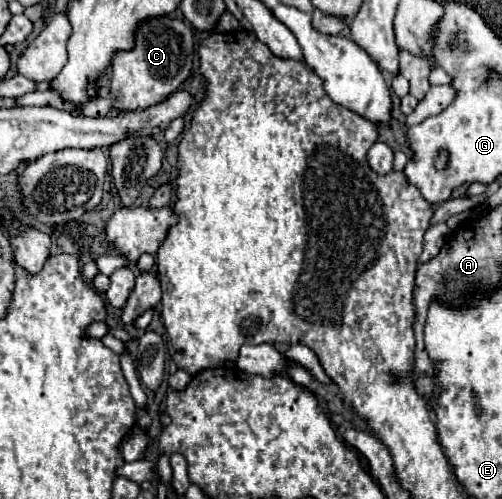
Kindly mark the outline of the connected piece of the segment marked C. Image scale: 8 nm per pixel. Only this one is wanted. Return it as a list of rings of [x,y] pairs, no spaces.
[[[156,16],[142,20],[136,28],[134,48],[118,50],[112,58],[110,96],[120,110],[144,110],[162,102],[190,76],[194,60],[194,34],[190,26],[176,16]]]

